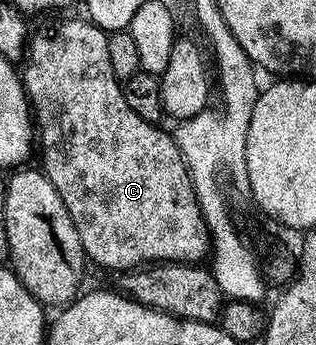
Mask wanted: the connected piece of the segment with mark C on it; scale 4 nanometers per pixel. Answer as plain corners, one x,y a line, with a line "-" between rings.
81,16
62,19
45,38
33,33
27,43
22,81
38,134
40,130
44,174
58,188
58,196
62,196
62,204
66,204
74,228
78,228
78,240
82,240
89,263
97,262
119,272
157,262
203,263
210,254
209,231
183,154
168,130
159,130
157,123
142,120
126,104
110,64
108,39
102,28

